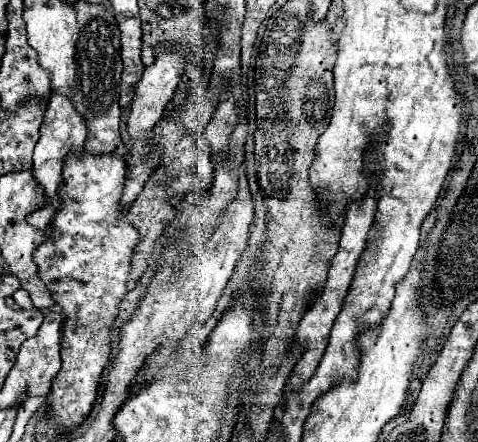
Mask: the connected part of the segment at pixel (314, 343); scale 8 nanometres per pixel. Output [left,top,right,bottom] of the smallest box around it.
[287,190,375,390]

